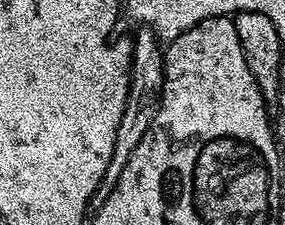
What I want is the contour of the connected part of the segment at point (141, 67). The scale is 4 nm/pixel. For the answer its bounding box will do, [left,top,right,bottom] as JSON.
[93,26,164,206]

